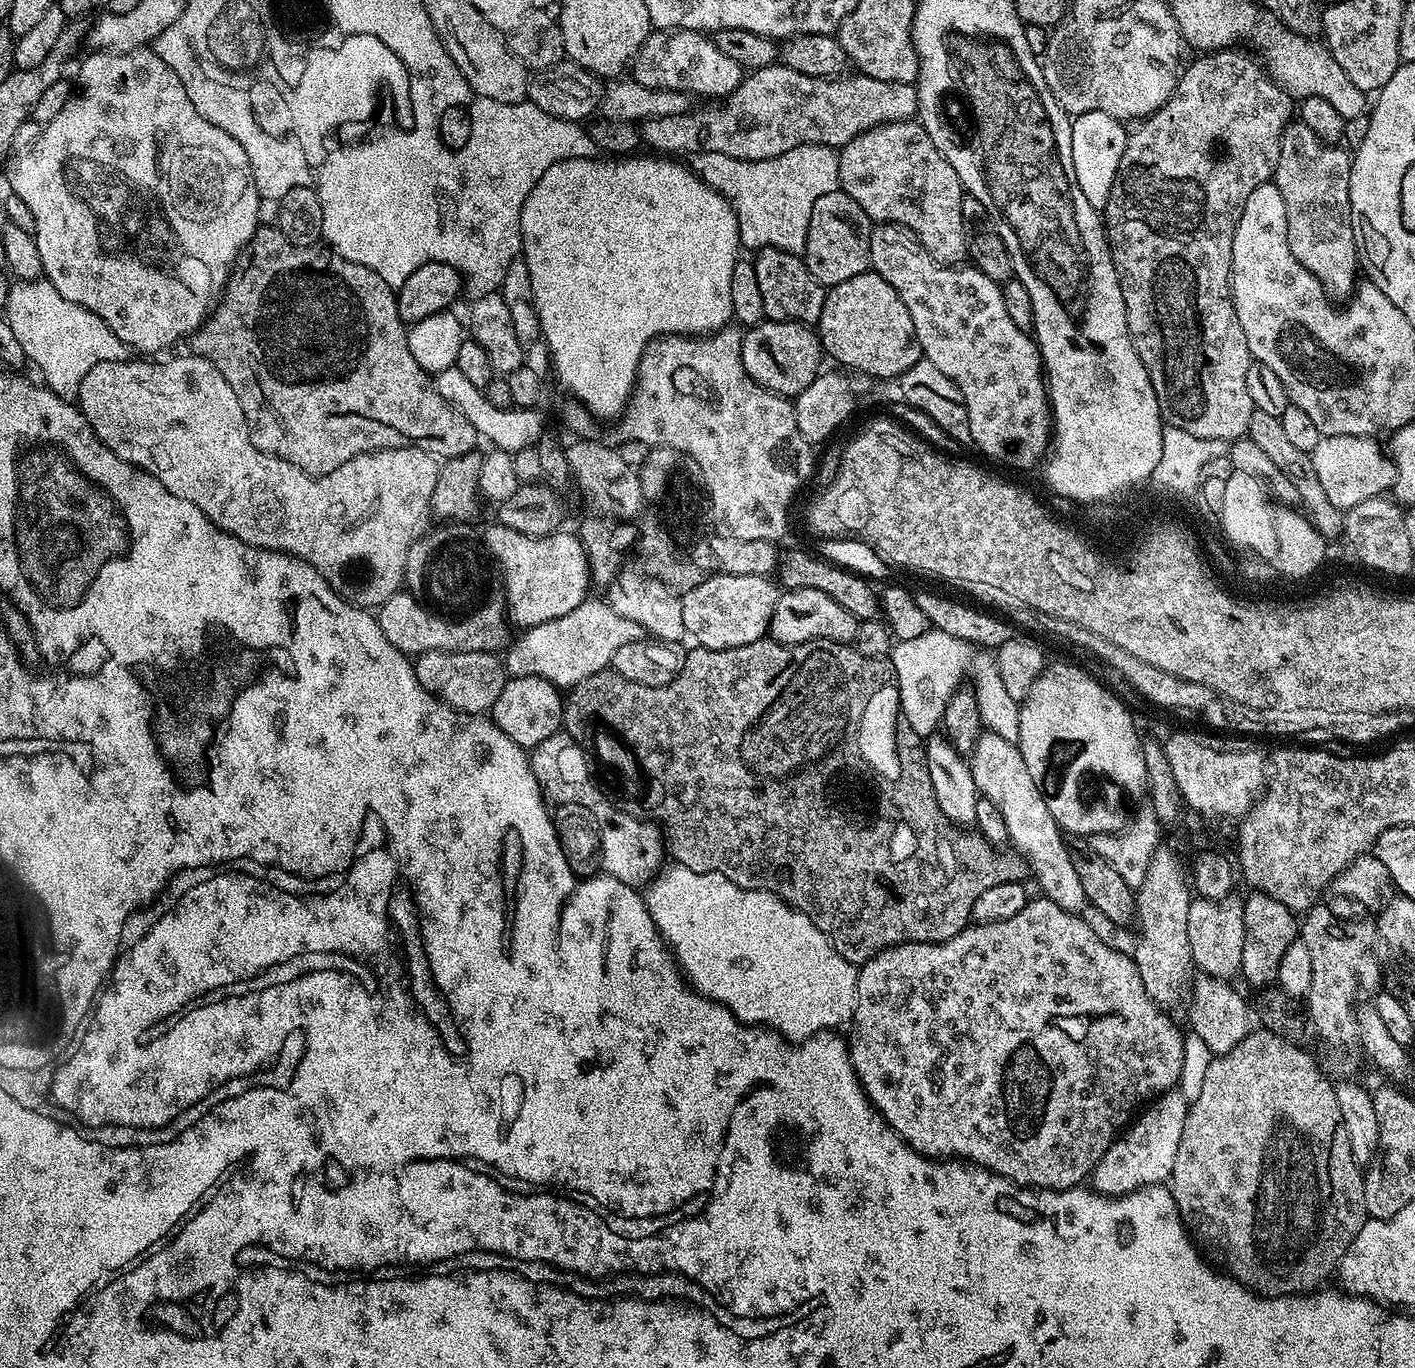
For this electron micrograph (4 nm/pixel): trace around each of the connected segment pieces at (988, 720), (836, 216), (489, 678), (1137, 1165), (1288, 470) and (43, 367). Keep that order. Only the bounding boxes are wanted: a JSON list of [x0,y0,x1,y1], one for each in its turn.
[[890,630,1020,742],[802,190,874,286],[414,652,506,714],[1090,1090,1188,1197],[1247,410,1344,542],[6,280,129,398]]

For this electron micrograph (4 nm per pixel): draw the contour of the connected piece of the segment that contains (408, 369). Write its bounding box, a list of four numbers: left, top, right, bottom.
[190,226,478,478]

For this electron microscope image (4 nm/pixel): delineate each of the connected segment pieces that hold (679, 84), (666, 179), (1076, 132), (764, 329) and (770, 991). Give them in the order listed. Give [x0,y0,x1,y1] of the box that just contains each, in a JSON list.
[[630,31,742,98],[520,154,742,409],[1070,112,1130,210],[742,319,822,398],[647,867,857,1042]]

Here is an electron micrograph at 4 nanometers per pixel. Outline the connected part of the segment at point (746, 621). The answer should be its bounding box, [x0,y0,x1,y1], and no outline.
[680,574,781,650]

